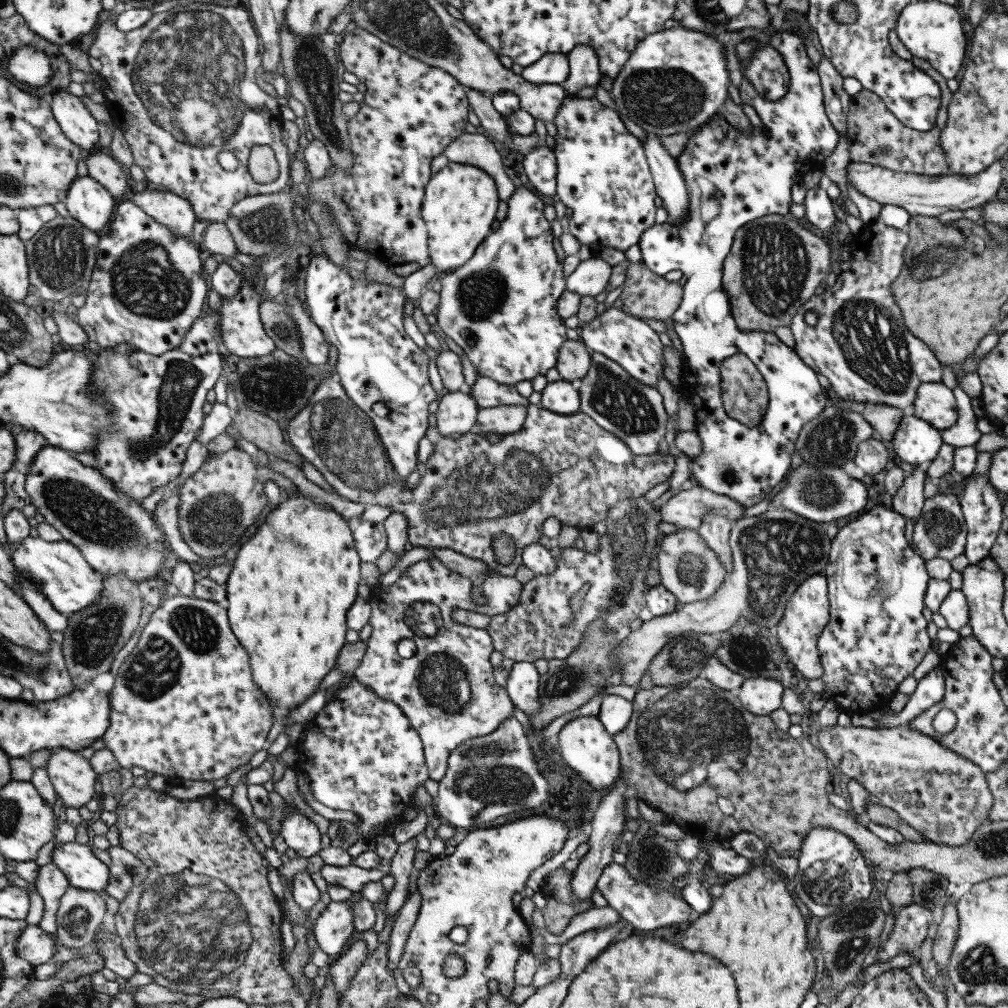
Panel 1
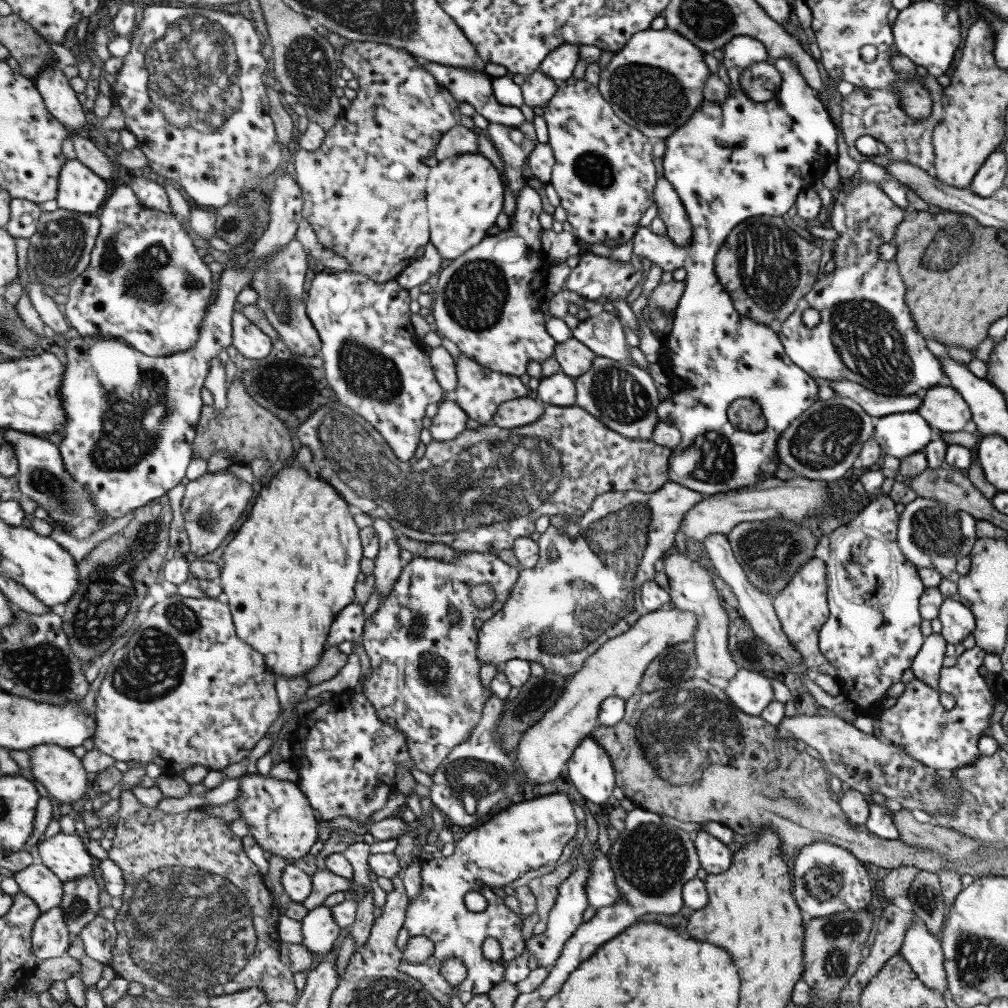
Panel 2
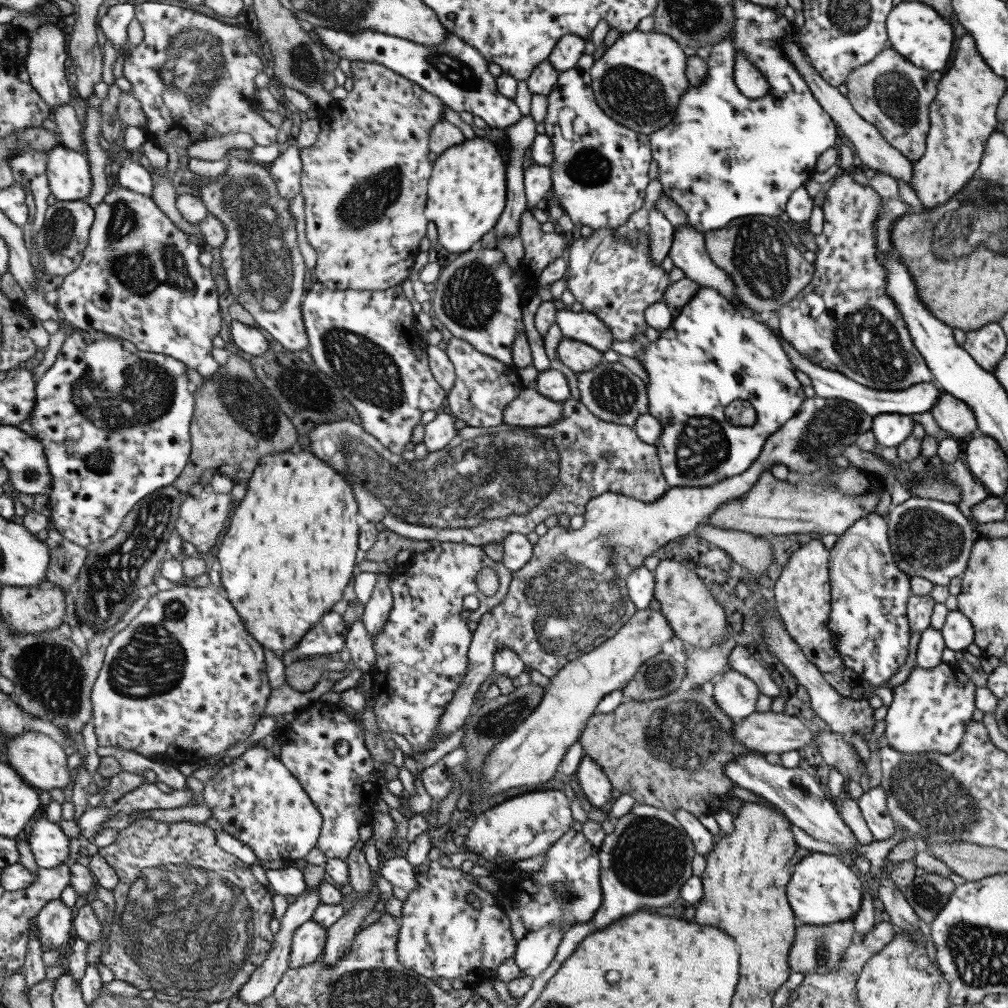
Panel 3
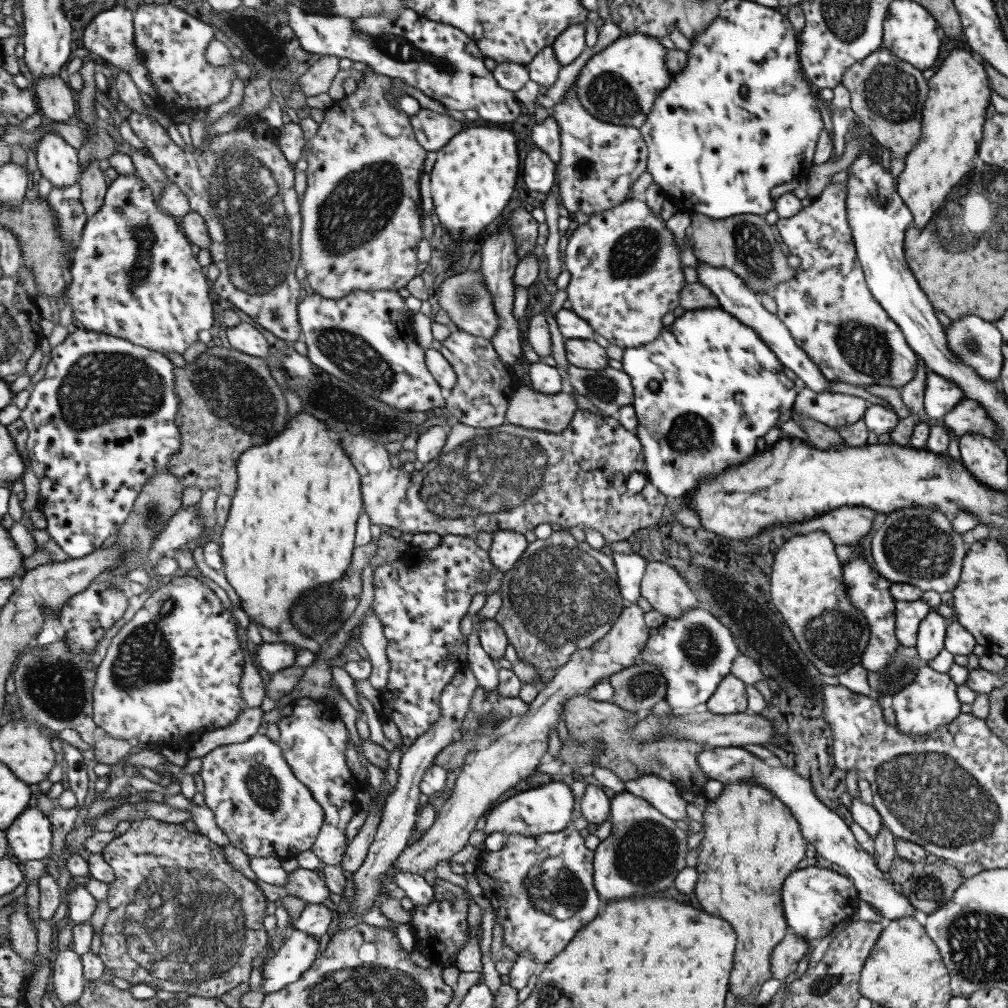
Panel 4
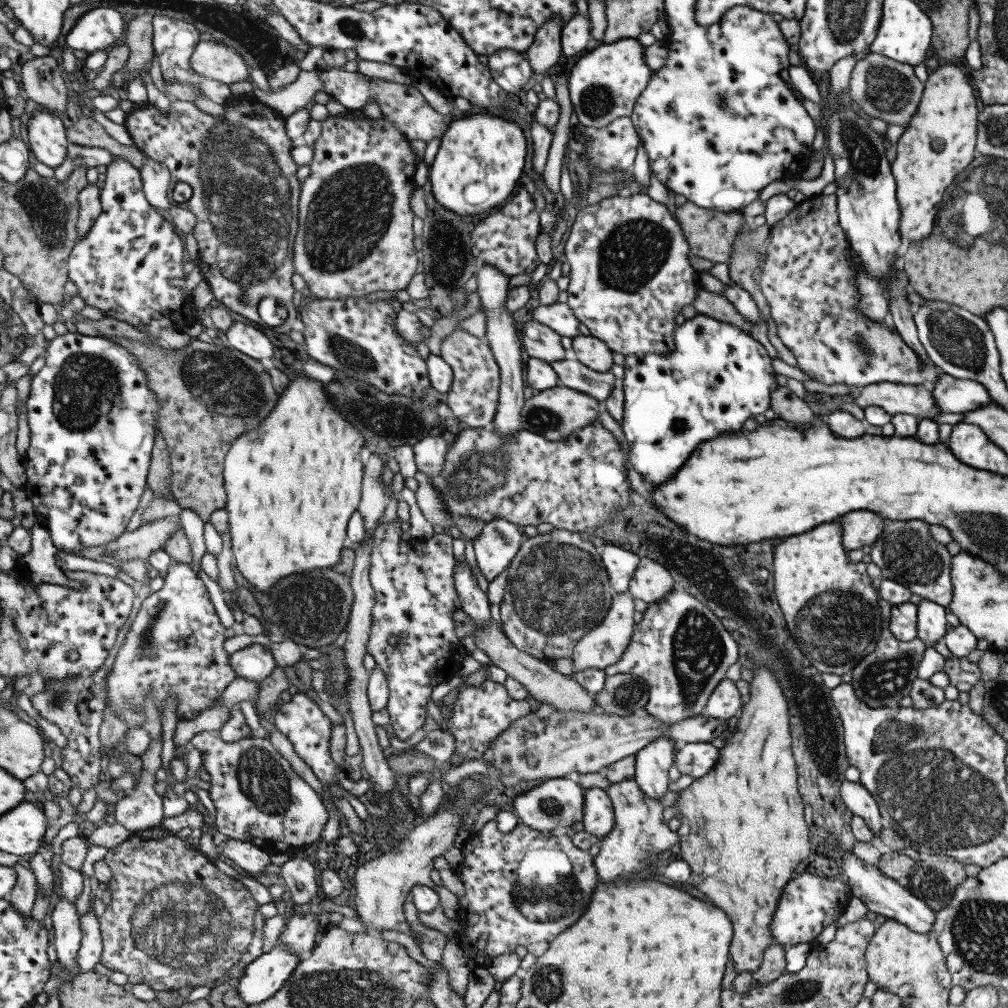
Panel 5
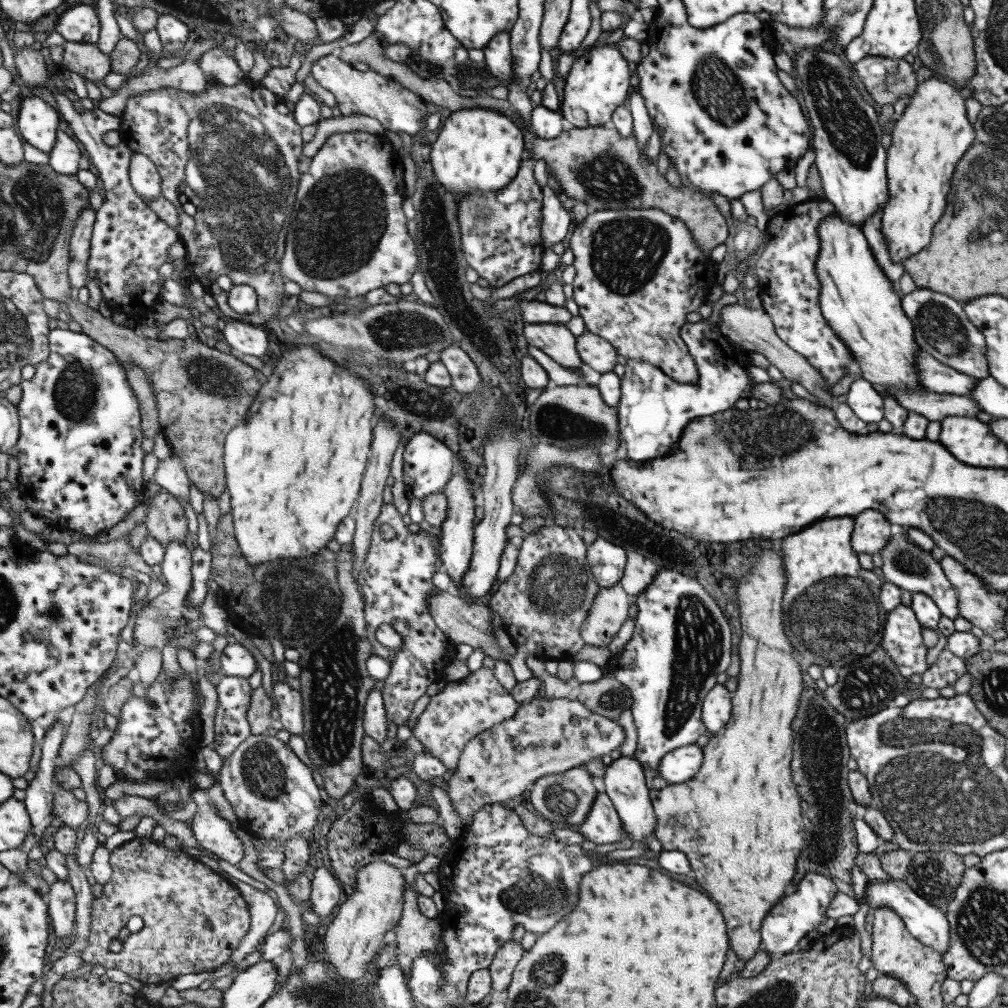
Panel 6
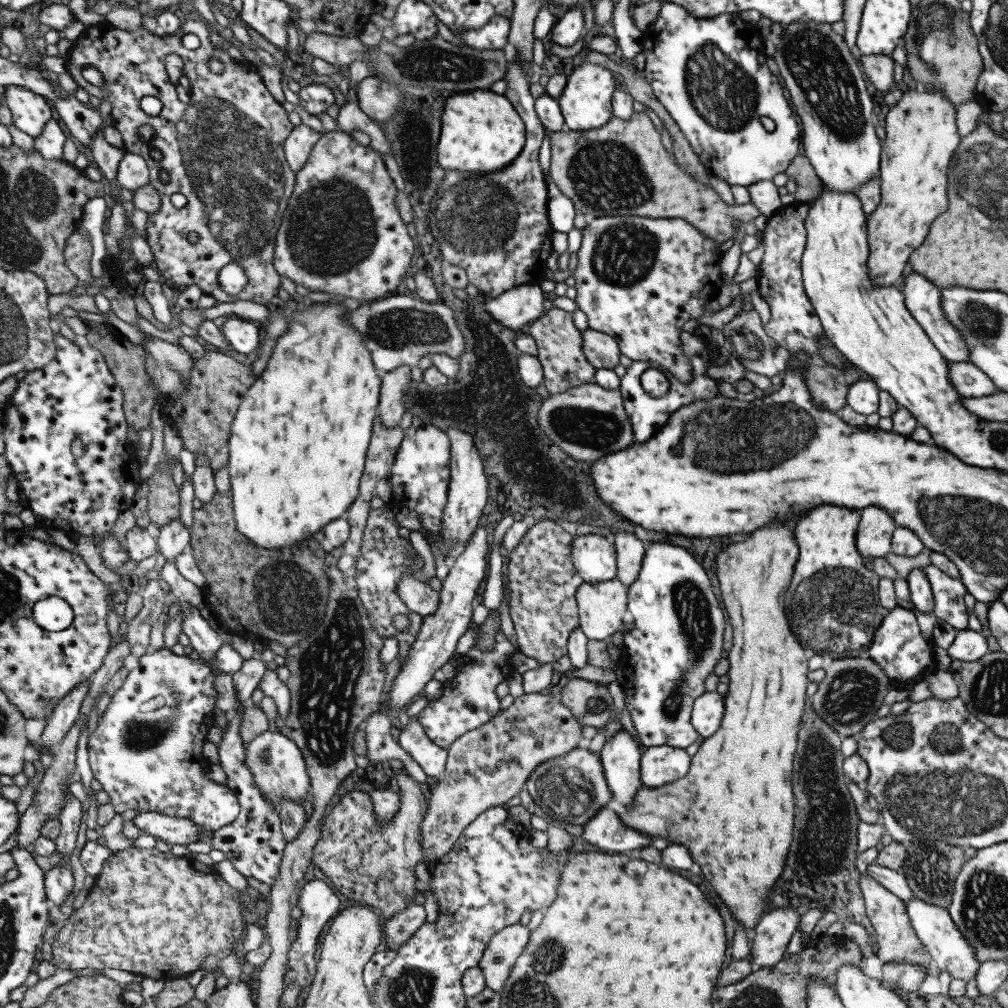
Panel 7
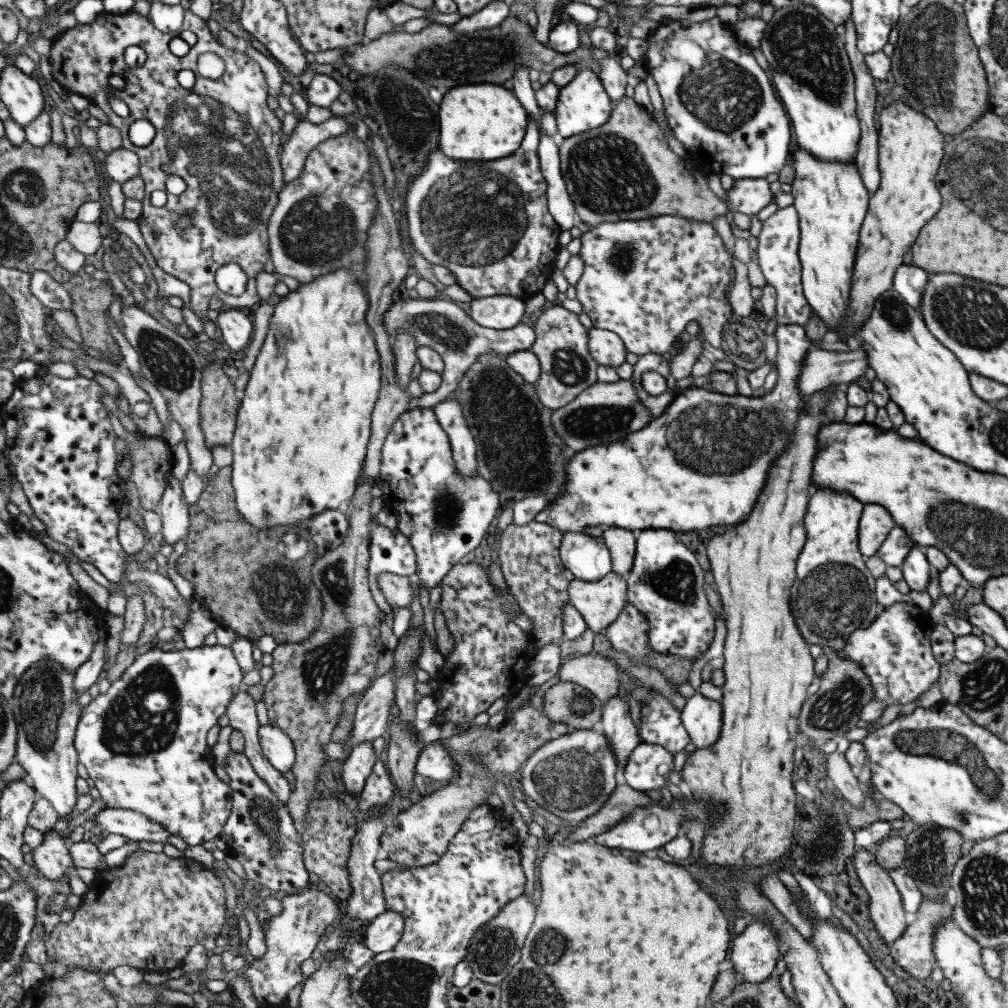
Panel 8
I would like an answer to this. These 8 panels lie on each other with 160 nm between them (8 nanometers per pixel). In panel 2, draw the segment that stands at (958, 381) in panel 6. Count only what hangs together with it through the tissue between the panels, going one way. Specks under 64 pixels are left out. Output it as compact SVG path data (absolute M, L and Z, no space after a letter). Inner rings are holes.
M863 178L849 189L850 179L845 180L833 193L826 224L837 232L829 248L834 268L822 275L812 285L811 291L800 298L794 311L782 320L777 336L789 360L813 378L852 380L867 390L890 397L919 394L937 385L944 372L938 359L925 347L925 340L919 336L909 316L904 301L905 288L896 261L877 259L877 247L884 242L892 242L895 227L906 212L894 204L876 184ZM805 308L813 308L819 313L819 322L813 328L801 322Z

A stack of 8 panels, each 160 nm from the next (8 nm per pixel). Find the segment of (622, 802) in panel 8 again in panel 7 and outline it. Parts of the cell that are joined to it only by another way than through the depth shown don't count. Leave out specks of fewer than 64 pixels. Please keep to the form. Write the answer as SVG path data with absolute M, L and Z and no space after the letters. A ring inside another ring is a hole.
M771 522L763 528L753 530L745 540L741 540L741 544L729 544L727 548L721 548L719 554L715 556L715 576L719 583L719 592L721 593L721 602L725 606L725 612L729 617L731 629L733 629L732 646L727 652L726 660L728 660L728 671L726 673L728 678L727 690L724 693L723 704L724 713L720 722L720 727L711 736L704 738L702 743L698 746L697 751L690 756L690 766L687 774L680 779L668 782L667 784L655 787L645 788L641 787L633 794L633 804L625 807L625 812L616 814L621 824L626 825L629 830L635 830L643 833L649 837L659 837L668 840L671 843L682 844L688 847L689 854L692 861L697 866L697 870L701 872L711 884L711 888L717 892L717 896L723 900L723 904L731 910L735 922L739 922L742 927L750 934L752 928L756 925L757 919L763 914L763 906L767 902L767 894L771 890L773 884L783 870L783 860L787 854L787 848L791 844L791 832L793 832L793 789L791 784L791 770L793 770L794 750L797 744L798 724L805 709L805 686L808 682L807 677L807 660L803 655L804 648L797 642L795 636L791 634L787 624L784 611L784 594L787 590L787 584L791 580L793 568L797 563L797 543L793 538L791 532L791 522Z

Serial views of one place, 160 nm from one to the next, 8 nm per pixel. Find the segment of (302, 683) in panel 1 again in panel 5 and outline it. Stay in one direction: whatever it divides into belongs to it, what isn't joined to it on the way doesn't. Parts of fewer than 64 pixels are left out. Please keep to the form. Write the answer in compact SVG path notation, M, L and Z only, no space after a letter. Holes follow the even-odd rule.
M295 375L269 416L231 445L224 464L234 565L266 593L288 574L339 564L346 526L360 502L361 434L339 414L317 379Z

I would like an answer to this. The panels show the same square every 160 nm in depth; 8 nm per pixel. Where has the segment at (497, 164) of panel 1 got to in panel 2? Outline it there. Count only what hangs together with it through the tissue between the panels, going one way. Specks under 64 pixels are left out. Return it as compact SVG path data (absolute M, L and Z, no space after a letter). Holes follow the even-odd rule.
M455 125L443 132L439 137L439 142L435 146L434 157L441 161L451 156L459 154L479 154L477 149L477 138L472 129Z

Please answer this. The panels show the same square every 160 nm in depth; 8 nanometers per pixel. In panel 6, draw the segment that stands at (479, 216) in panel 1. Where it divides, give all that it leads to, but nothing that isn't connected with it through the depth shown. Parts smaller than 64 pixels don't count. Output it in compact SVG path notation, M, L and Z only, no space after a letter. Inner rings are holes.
M471 107L446 112L437 140L431 146L429 162L437 182L448 191L466 193L469 189L488 193L504 187L516 174L524 157L522 130L501 111Z

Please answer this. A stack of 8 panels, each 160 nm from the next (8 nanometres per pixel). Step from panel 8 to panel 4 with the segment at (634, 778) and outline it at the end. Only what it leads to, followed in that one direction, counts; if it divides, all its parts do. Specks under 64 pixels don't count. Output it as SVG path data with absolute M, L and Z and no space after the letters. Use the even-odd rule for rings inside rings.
M705 747L696 754L696 763L701 773L711 780L717 780L723 784L733 781L754 782L769 790L791 811L804 840L809 840L815 846L817 859L849 877L857 891L859 901L868 902L880 916L887 920L914 916L914 907L901 893L899 886L896 886L890 879L884 878L876 862L873 862L872 856L858 845L843 819L815 798L810 782L806 778L785 767L771 768L759 757L741 747Z

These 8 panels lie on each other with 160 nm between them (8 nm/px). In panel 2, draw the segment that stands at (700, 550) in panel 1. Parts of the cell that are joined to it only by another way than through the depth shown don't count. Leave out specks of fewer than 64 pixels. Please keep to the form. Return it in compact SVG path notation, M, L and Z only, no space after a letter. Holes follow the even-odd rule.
M674 548L662 558L663 574L667 581L667 594L677 610L688 610L697 616L697 628L690 638L692 651L698 664L698 672L710 676L710 682L722 685L737 672L738 666L727 646L727 614L723 612L723 599L717 595L711 577L699 562L691 561L687 554L679 554Z

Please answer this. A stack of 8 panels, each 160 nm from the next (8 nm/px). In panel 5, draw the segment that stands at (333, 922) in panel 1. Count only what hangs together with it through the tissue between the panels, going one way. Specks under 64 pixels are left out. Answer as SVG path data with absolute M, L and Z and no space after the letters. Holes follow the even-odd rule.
M273 944L268 953L261 953L245 969L235 989L247 1005L259 1005L284 986L298 965L299 958L282 944Z

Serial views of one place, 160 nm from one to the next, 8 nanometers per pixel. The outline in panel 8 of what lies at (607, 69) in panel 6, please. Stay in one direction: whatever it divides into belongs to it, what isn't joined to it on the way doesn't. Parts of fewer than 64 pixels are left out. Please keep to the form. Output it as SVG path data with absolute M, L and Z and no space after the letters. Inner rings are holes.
M580 70L573 79L558 90L554 108L556 138L567 138L601 126L610 115L611 101L603 91L596 72Z

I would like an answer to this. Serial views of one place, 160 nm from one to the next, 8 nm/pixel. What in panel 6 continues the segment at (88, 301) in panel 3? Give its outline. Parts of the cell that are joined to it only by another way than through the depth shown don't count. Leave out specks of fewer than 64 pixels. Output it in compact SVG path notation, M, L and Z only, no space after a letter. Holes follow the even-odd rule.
M66 94L54 96L61 117L69 124L76 138L83 145L91 164L98 171L106 200L97 211L92 234L91 258L89 259L90 279L100 281L102 299L114 316L141 318L155 314L155 308L163 302L163 278L159 268L169 262L169 248L180 240L177 228L161 220L156 211L151 210L137 194L130 181L130 164L135 152L126 147L107 146L104 136L111 130L118 130L122 117L109 114L99 106L77 112L73 101Z

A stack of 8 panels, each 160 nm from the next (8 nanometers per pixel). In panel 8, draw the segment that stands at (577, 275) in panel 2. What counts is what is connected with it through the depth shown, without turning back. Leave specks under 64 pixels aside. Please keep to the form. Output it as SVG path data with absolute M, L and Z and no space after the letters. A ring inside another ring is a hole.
M664 214L637 220L625 219L617 222L600 222L593 227L589 227L588 231L579 237L581 246L578 255L583 260L584 267L577 284L574 286L575 299L581 303L583 307L582 312L585 312L589 316L593 328L614 332L622 340L626 352L631 352L631 354L636 354L639 357L642 354L649 354L649 352L662 355L664 352L670 351L677 340L677 335L683 332L685 324L689 320L695 320L698 324L698 332L700 332L702 340L709 342L715 348L720 348L721 333L724 324L728 321L728 318L731 318L732 312L728 301L727 287L729 287L731 280L734 280L735 273L733 264L731 263L732 256L727 252L723 243L721 243L721 238L715 233L715 230L711 227L711 223Z

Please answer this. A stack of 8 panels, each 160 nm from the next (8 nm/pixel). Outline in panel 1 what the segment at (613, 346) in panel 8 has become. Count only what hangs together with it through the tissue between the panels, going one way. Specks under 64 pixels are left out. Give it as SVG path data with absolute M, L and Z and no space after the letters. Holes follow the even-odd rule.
M565 339L558 348L554 368L563 380L571 382L583 378L590 364L590 350L580 340Z

